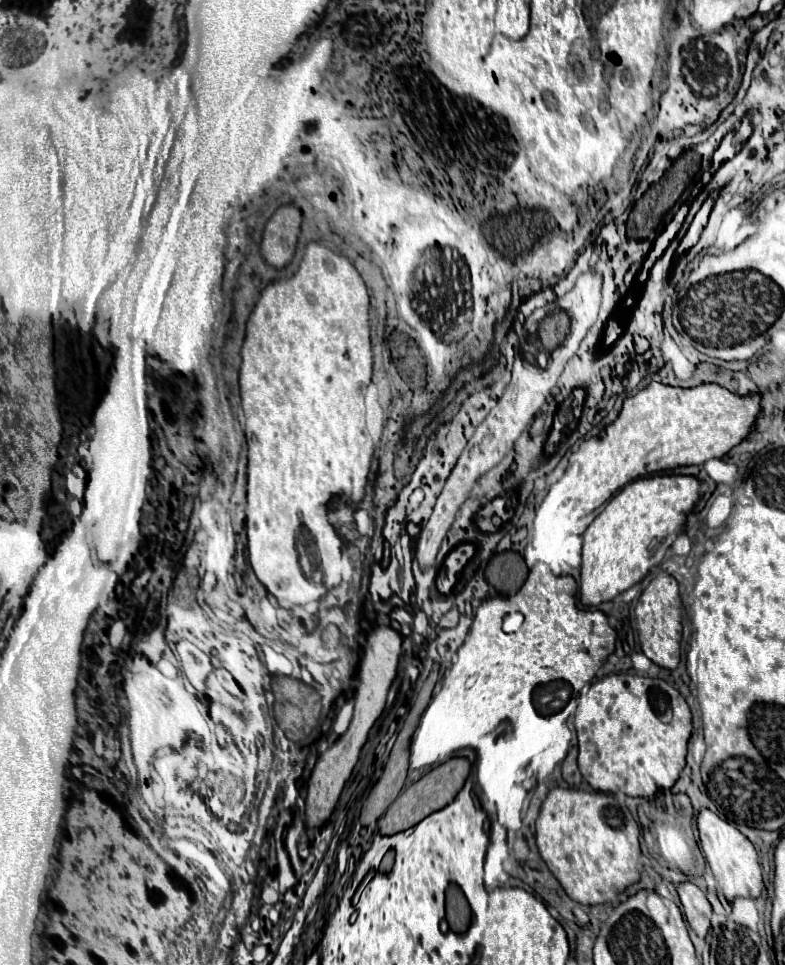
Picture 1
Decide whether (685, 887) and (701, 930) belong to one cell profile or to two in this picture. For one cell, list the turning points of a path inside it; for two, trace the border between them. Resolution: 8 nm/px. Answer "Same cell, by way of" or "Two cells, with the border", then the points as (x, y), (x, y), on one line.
Same cell, by way of (691, 910)

